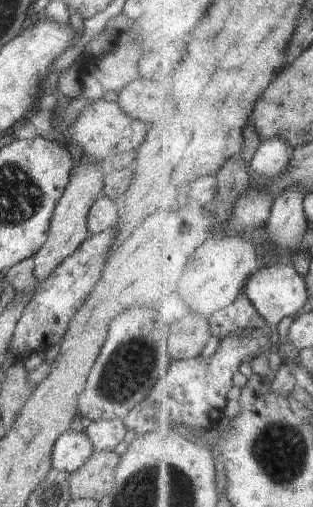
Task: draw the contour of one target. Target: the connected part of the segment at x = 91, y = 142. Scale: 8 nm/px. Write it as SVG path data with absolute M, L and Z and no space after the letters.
M102 98L92 102L80 112L80 116L70 128L70 138L81 148L85 158L108 160L120 152L130 154L132 150L136 150L144 142L149 128L150 125L145 122L132 120L118 103Z

